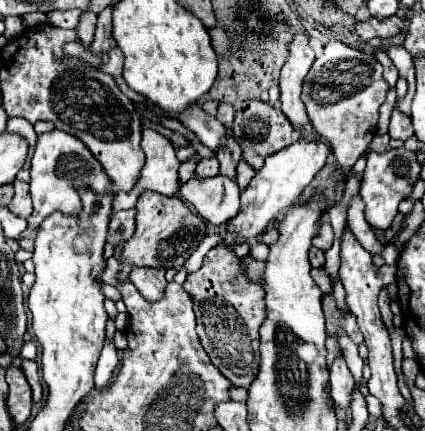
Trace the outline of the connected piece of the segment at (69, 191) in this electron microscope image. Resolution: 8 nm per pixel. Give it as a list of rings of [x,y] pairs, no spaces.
[[[52,129],[48,133],[38,135],[30,175],[32,175],[32,179],[30,179],[30,195],[32,195],[34,211],[28,217],[30,227],[22,233],[24,237],[34,233],[34,229],[54,211],[62,211],[64,215],[80,215],[82,199],[80,199],[78,187],[90,187],[98,195],[108,195],[112,199],[116,197],[114,183],[110,181],[110,177],[106,175],[106,171],[98,163],[98,159],[94,159],[90,149],[78,137],[68,135],[66,131],[60,131],[60,129]]]

